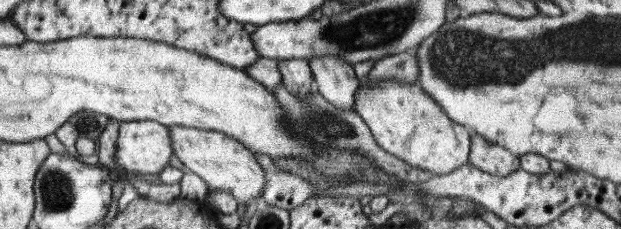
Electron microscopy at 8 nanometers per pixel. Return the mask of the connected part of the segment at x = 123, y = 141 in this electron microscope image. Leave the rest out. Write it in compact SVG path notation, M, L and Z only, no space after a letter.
M150 120L119 123L115 161L124 171L151 175L159 174L166 166L169 166L170 156L174 152L170 128Z

